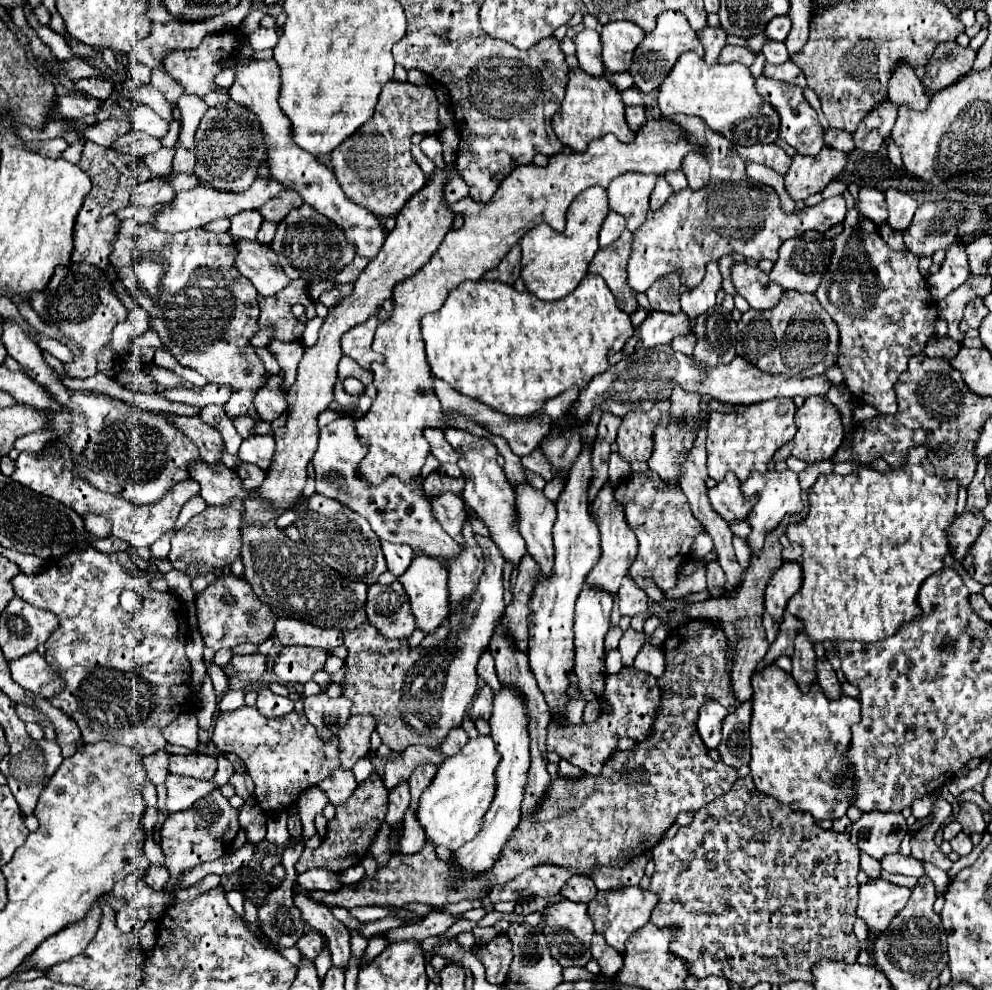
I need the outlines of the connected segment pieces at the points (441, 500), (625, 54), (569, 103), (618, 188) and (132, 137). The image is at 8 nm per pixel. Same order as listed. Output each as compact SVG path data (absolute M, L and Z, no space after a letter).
M436 494L436 498L428 498L432 506L432 514L436 514L436 520L444 530L458 542L462 544L464 540L460 538L462 524L468 518L464 500L458 494Z
M608 22L602 26L600 44L602 44L602 60L606 70L610 72L626 72L632 62L634 48L642 42L644 30L634 22Z
M580 68L570 70L568 76L570 78L566 86L566 96L552 118L552 128L560 138L560 142L570 146L574 152L584 152L592 140L604 138L608 132L612 132L622 142L630 142L634 134L626 128L624 102L620 90L614 84L610 84L606 78L584 74Z
M622 174L608 186L610 210L626 218L626 228L630 232L636 232L644 222L654 184L656 176L652 174Z
M132 130L130 134L122 136L116 140L114 144L114 150L120 150L120 152L128 152L128 154L134 154L138 158L150 154L150 152L156 152L160 150L162 144L158 138L146 134L146 132L140 132L140 130Z

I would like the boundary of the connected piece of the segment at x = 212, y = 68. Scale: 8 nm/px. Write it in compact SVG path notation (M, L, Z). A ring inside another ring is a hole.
M238 28L212 32L194 50L172 50L170 54L166 54L162 64L164 64L164 70L184 88L184 94L194 94L198 98L204 98L208 92L216 90L214 78L222 70L222 66L220 66L222 58L224 56L232 56L240 48L242 42L244 42L244 36L240 34Z

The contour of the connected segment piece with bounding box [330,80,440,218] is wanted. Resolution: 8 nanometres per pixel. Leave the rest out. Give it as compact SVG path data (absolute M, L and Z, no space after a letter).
M388 82L380 92L374 116L330 154L332 170L346 196L380 218L396 216L404 202L426 184L424 172L410 156L410 138L412 134L438 130L438 108L430 86Z

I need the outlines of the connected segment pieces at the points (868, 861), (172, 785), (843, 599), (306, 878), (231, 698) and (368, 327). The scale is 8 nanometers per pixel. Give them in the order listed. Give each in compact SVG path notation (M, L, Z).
M860 853L860 868L863 870L869 877L881 877L881 865L878 860L868 856L866 853Z
M168 774L168 778L166 778L166 790L168 790L166 808L168 808L168 812L188 810L188 806L194 806L200 798L204 798L204 794L210 794L216 788L217 785L212 780L204 781Z
M918 446L908 450L906 462L896 468L890 470L886 474L874 470L868 464L862 464L856 472L840 476L836 472L830 474L820 474L816 484L808 490L808 502L810 502L810 512L808 516L798 522L788 526L786 536L790 542L798 542L802 546L802 558L800 558L800 566L802 566L802 586L796 592L794 598L788 600L786 610L794 616L798 616L804 622L804 630L810 638L810 642L822 642L822 640L860 640L860 642L878 642L884 640L888 636L892 636L898 626L902 622L908 622L916 616L920 616L920 608L916 604L916 596L918 596L918 588L920 584L934 572L938 572L940 568L944 568L942 560L948 554L948 526L956 514L956 494L958 494L958 486L956 482L944 482L944 478L936 478L936 470L928 460L928 448L926 446Z
M306 870L304 874L296 876L296 884L302 890L338 890L342 884L338 882L338 874L332 874L332 870Z
M228 690L222 698L220 698L220 712L228 712L228 710L234 710L236 706L242 706L244 704L244 692L240 690Z
M380 308L380 314L374 314L368 318L368 322L362 322L360 326L354 326L344 334L342 338L342 352L350 358L354 358L364 370L370 370L370 364L376 360L376 354L372 352L372 340L374 340L374 330L380 322L388 318L386 310Z

